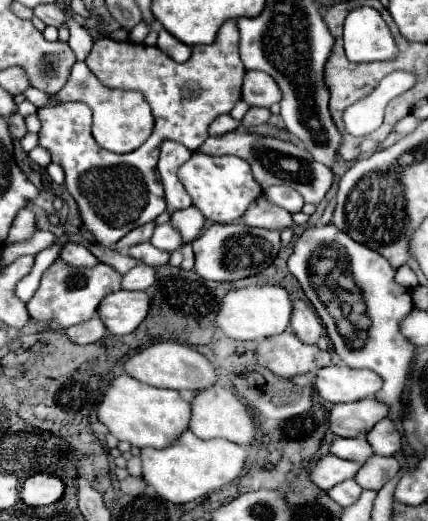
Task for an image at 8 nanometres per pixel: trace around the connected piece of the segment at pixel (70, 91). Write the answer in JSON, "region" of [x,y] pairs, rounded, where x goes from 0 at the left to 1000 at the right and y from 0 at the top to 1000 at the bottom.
{"region":[[[180,119],[171,127],[157,161],[133,177],[133,188],[143,196],[189,192],[189,196],[199,196],[199,200],[213,203],[213,211],[217,211],[217,265],[245,288],[259,288],[259,292],[306,292],[325,284],[353,261],[353,253],[357,253],[353,207],[334,192],[334,184],[325,177],[292,177],[292,173],[245,169],[208,138],[208,131],[203,131],[199,119]]]}

